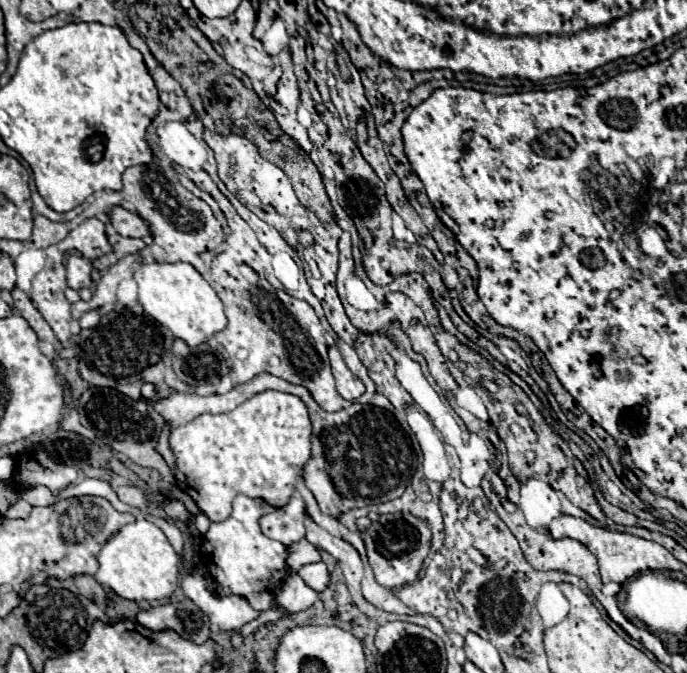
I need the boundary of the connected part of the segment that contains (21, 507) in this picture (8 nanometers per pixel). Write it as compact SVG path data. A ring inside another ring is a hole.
M20 498L16 504L12 504L12 506L8 508L6 516L8 516L8 518L26 518L26 516L30 514L30 510L32 510L32 506L30 506L26 500Z

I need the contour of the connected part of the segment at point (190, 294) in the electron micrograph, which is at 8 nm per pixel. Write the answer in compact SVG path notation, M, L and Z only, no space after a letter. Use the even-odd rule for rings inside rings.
M142 264L136 270L134 280L138 282L138 300L144 306L146 314L166 326L176 338L184 340L188 346L208 342L214 334L228 326L222 300L190 264Z

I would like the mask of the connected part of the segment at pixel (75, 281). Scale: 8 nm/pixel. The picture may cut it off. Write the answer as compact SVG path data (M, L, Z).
M76 254L68 256L68 262L66 262L68 288L72 288L72 290L90 288L92 286L90 274L92 274L92 266L84 256L76 256Z

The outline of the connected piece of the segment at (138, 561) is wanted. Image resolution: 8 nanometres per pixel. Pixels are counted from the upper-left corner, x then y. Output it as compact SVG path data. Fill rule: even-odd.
M144 518L126 524L118 534L114 534L102 546L96 560L100 568L94 578L104 588L114 590L120 598L126 600L134 600L134 602L142 602L142 600L160 602L164 598L168 600L178 586L178 556L172 544L168 542L168 538L164 536L164 532L156 524Z

